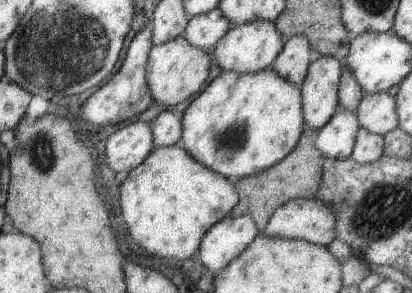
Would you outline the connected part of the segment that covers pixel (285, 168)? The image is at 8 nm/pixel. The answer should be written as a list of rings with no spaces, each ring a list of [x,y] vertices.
[[[304,125],[298,143],[278,163],[248,177],[233,180],[237,191],[238,201],[228,215],[238,217],[248,214],[255,223],[257,230],[262,232],[273,211],[288,200],[296,198],[314,198],[318,189],[321,173],[326,159],[314,145],[317,130]]]

